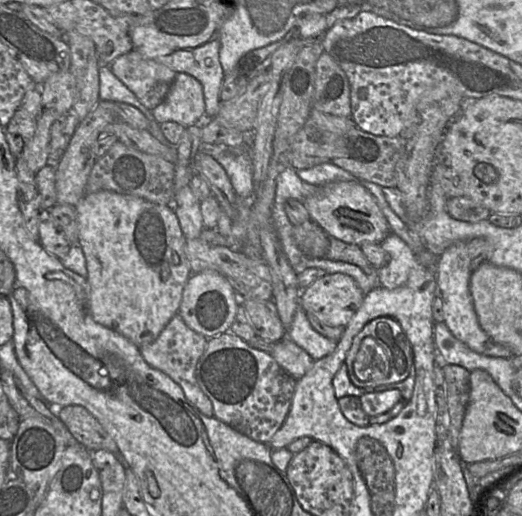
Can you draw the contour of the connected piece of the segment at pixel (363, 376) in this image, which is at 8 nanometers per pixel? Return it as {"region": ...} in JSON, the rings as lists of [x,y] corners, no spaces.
{"region":[[[379,317],[368,322],[353,338],[344,365],[352,384],[369,388],[405,380],[413,369],[413,362],[413,350],[401,325],[393,318]]]}

